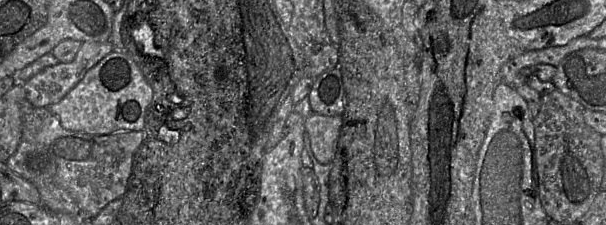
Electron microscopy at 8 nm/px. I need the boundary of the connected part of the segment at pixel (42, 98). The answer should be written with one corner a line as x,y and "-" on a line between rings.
111,41
83,42
73,61
49,66
24,83
16,84
23,84
26,99
33,107
48,108
61,101
89,69
114,50

